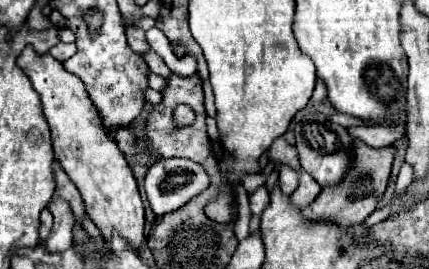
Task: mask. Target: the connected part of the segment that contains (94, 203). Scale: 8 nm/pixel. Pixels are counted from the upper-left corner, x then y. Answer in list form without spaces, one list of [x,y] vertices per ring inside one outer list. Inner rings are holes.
[[[25,47],[17,57],[17,65],[33,83],[33,89],[39,93],[43,103],[45,119],[51,127],[51,143],[55,151],[55,159],[59,159],[61,169],[69,175],[69,179],[79,189],[85,211],[91,221],[99,227],[101,235],[107,239],[111,231],[117,229],[121,237],[125,237],[135,249],[143,243],[143,203],[137,191],[135,177],[131,167],[125,161],[125,155],[117,147],[115,135],[103,127],[101,115],[89,99],[85,87],[77,77],[67,73],[63,65],[53,59],[49,53],[37,55],[31,47]]]

